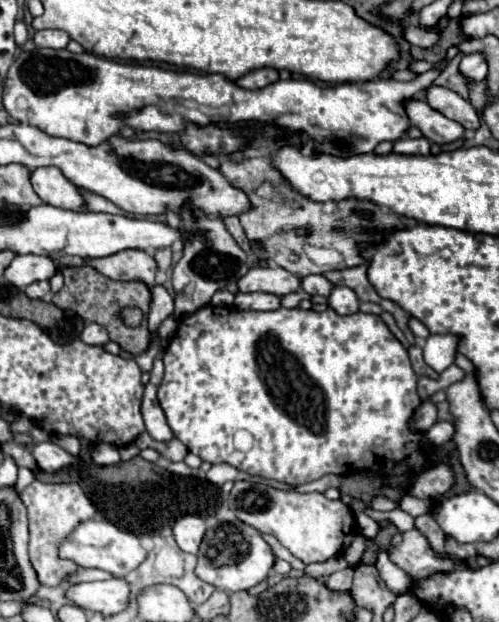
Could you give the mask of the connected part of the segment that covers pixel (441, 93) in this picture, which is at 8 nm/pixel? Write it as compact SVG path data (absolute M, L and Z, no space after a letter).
M439 86L429 88L427 102L429 102L429 106L433 106L441 114L445 114L447 118L459 122L465 130L479 130L479 126L481 126L479 114L475 112L475 108L465 98L461 98L459 94L451 92L447 88L439 88Z

